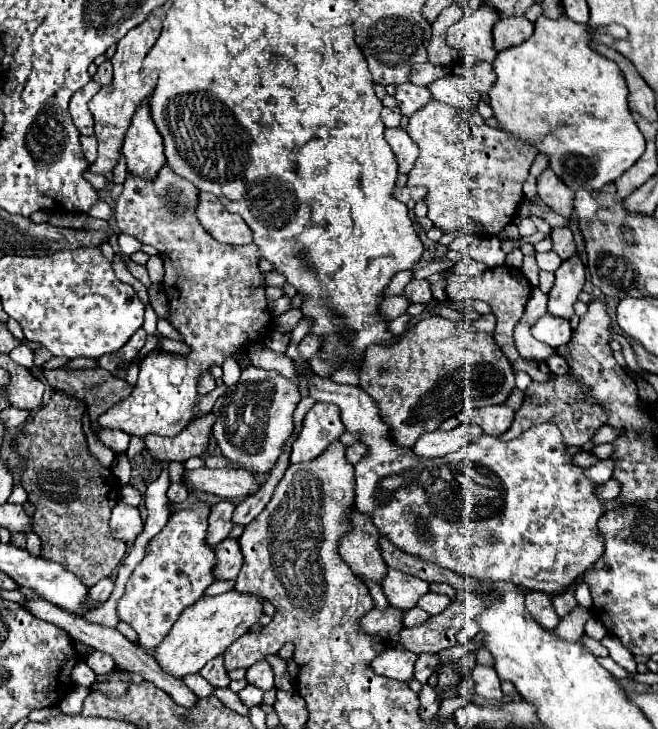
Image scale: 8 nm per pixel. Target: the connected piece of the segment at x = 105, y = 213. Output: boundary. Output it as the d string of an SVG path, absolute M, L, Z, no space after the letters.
M98 201L98 203L94 203L94 205L88 209L88 215L90 215L90 217L100 217L100 219L110 219L112 211L110 211L110 207L108 207L106 203Z

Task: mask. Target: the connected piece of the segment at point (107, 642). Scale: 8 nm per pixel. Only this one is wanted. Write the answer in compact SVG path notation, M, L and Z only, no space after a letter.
M42 597L26 599L26 603L22 603L22 607L28 609L28 611L30 611L34 617L38 617L38 619L58 625L58 627L64 629L74 641L80 641L80 643L84 643L86 647L92 647L92 649L96 649L96 651L104 651L104 653L112 655L112 659L116 661L118 667L128 669L128 671L132 671L132 673L138 673L138 675L142 675L146 681L152 681L158 689L166 691L166 693L172 697L172 701L176 701L176 705L182 705L182 707L186 707L186 709L196 707L198 697L184 685L184 681L174 679L174 677L168 677L168 673L164 673L164 671L160 669L160 665L156 665L154 657L150 657L150 655L144 653L140 647L136 647L132 641L128 641L118 629L104 627L104 625L100 625L100 623L90 623L90 621L86 621L84 617L80 617L80 615L72 615L72 613L68 613L68 611L64 611L64 609L60 609L60 607L52 605L52 603L48 603L48 601L44 601Z

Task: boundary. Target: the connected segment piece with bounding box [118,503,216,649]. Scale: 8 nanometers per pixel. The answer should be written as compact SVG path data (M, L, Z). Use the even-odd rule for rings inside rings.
M196 503L190 509L174 513L168 525L148 543L148 555L140 561L126 583L126 591L118 601L118 617L138 633L138 643L144 649L158 647L180 613L194 605L204 595L206 587L214 583L214 549L204 541L208 513L210 509L206 503Z

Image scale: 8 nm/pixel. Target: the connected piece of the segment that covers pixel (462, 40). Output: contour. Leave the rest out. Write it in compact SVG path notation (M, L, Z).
M480 5L478 11L464 15L456 25L448 29L448 47L458 49L468 59L492 63L496 57L492 45L492 27L498 19L500 15L494 9Z

